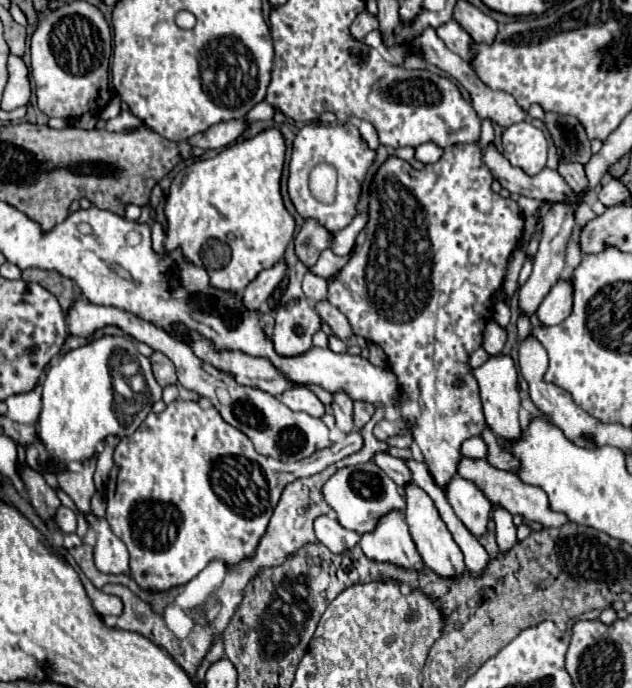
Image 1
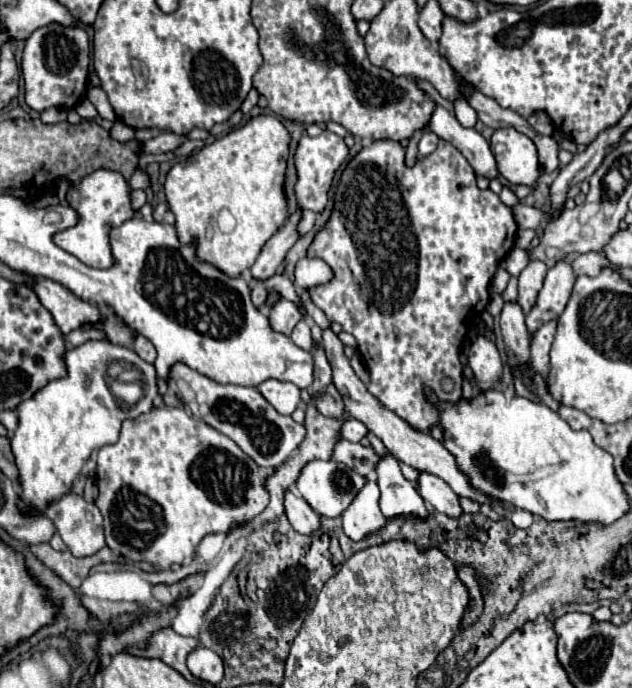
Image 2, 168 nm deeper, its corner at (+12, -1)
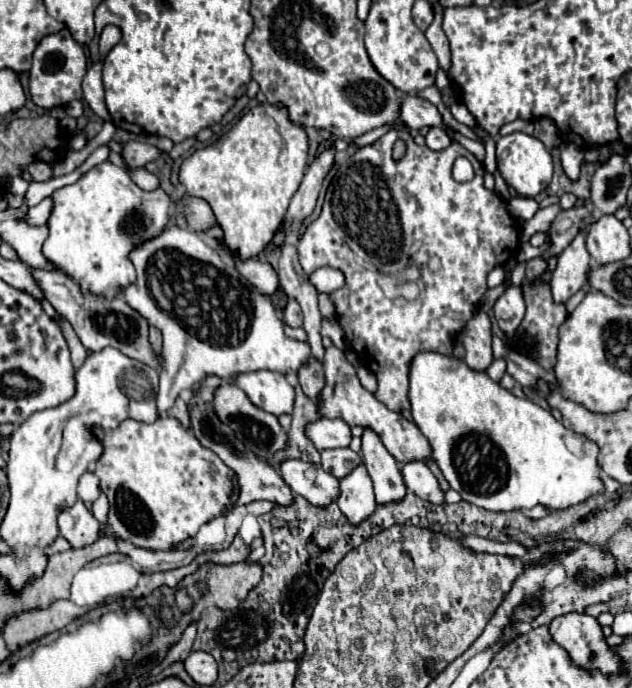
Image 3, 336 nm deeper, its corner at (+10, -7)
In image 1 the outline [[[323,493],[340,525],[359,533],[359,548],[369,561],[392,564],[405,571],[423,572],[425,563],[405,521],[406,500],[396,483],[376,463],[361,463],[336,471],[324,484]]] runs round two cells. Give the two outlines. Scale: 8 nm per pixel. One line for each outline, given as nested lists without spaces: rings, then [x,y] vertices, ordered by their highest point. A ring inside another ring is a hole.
[[[374,462],[361,463],[340,469],[326,481],[323,487],[324,498],[332,506],[340,525],[353,532],[370,533],[376,528],[381,517],[399,512],[404,515],[406,500],[396,483]]]
[[[399,512],[381,517],[376,528],[361,536],[359,548],[369,561],[392,564],[396,568],[423,572],[425,563],[412,541],[405,516]]]

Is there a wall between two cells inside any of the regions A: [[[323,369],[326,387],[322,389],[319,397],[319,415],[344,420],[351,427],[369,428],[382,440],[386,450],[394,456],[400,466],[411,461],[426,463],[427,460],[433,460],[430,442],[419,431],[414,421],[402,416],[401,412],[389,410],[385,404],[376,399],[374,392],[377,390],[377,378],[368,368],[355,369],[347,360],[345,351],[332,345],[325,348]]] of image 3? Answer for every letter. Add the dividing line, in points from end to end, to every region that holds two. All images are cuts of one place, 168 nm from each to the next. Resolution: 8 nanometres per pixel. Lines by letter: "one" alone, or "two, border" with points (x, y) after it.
A: two, border (357, 369), (356, 375), (359, 381), (366, 389), (373, 393)

